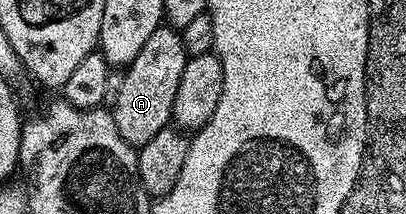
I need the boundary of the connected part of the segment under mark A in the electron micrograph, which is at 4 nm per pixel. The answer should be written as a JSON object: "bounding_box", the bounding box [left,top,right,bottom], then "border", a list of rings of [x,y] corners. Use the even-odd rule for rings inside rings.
{"bounding_box":[110,24,189,147],"border":[[[161,24],[139,49],[137,56],[123,71],[120,87],[115,87],[116,103],[110,106],[118,132],[131,146],[142,147],[150,136],[165,129],[172,122],[172,109],[178,92],[178,80],[182,80],[182,68],[186,68],[189,52],[184,46],[179,29]]]}

